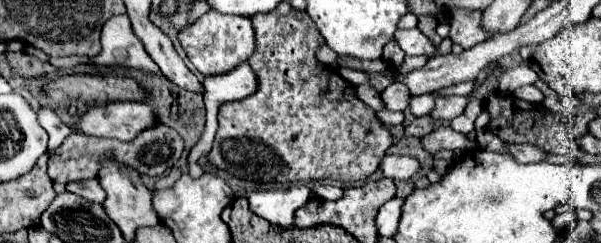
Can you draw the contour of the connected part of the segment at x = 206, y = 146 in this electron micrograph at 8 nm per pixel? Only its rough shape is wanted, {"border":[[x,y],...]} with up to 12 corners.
{"border":[[242,63],[224,77],[204,79],[206,131],[188,156],[189,174],[216,135],[216,109],[258,91],[258,77]]}

